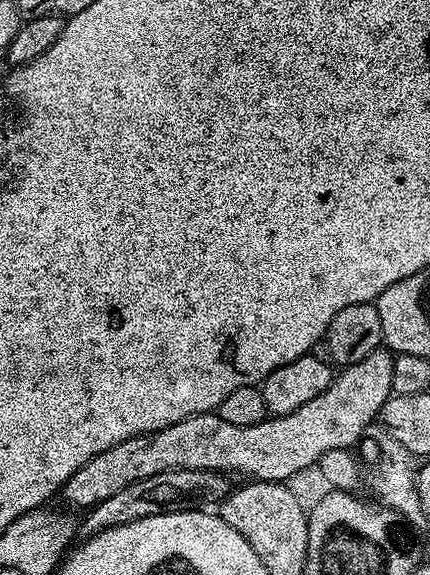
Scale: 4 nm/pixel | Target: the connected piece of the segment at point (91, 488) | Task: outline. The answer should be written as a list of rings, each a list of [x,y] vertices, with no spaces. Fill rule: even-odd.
[[[379,350],[368,354],[368,358],[360,358],[360,362],[347,364],[341,369],[342,372],[331,379],[328,390],[320,394],[320,398],[312,398],[312,402],[300,406],[287,416],[275,416],[261,420],[256,426],[232,426],[232,422],[224,422],[214,412],[205,412],[199,416],[190,416],[187,420],[176,422],[159,432],[150,432],[146,436],[128,438],[112,450],[104,450],[104,454],[96,454],[96,458],[89,460],[72,478],[62,486],[61,499],[75,504],[81,510],[89,510],[94,505],[104,502],[104,498],[112,498],[124,490],[124,486],[132,486],[140,478],[152,478],[161,472],[169,472],[176,468],[191,468],[197,472],[217,472],[219,474],[231,474],[246,476],[251,481],[272,480],[275,482],[289,481],[289,476],[302,472],[321,461],[324,454],[341,448],[350,450],[355,446],[358,435],[365,433],[378,419],[378,412],[384,406],[384,402],[393,393],[393,364],[395,357],[389,351]]]

